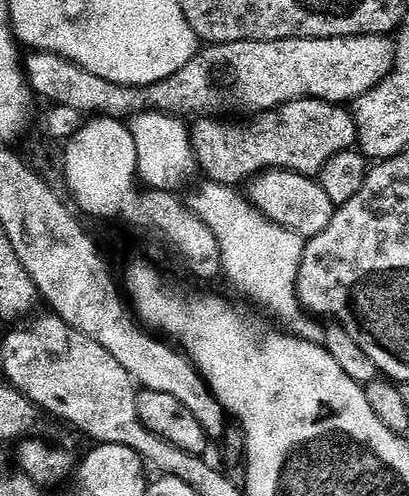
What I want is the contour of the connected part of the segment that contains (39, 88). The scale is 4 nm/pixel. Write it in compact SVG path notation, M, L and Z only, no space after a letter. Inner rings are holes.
M278 39L277 41L237 41L236 43L221 43L218 45L207 45L202 48L188 64L185 65L177 73L173 73L167 80L163 80L157 84L149 84L148 87L126 87L123 84L114 84L113 81L106 80L104 77L99 77L95 73L91 73L89 69L85 69L81 64L75 63L71 59L67 59L63 55L55 54L51 51L32 50L31 56L26 56L25 59L25 74L28 84L36 96L39 95L43 99L49 99L50 104L59 104L61 106L69 106L72 109L77 109L88 116L113 116L113 117L131 117L138 112L148 109L161 110L163 112L186 113L185 111L207 111L215 103L215 94L219 91L219 86L222 85L223 79L227 84L224 85L223 91L229 98L239 98L241 102L248 103L251 107L257 107L261 113L266 113L275 110L276 107L292 103L293 101L301 101L302 99L323 99L327 103L337 103L340 105L351 105L351 102L362 100L364 95L383 82L383 71L387 71L387 63L379 63L379 55L375 55L375 51L367 51L367 47L363 47L363 43L328 43L326 39Z

